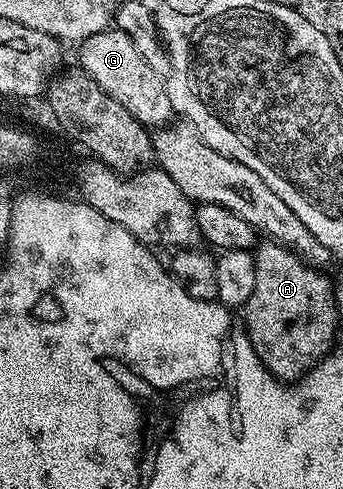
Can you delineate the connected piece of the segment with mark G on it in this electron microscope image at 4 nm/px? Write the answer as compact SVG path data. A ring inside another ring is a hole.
M111 27L92 35L81 42L77 64L100 87L124 107L141 125L147 127L162 127L172 117L174 108L166 94L164 83L160 75L156 75L154 68L143 59L142 53L132 43L132 39L122 29Z

